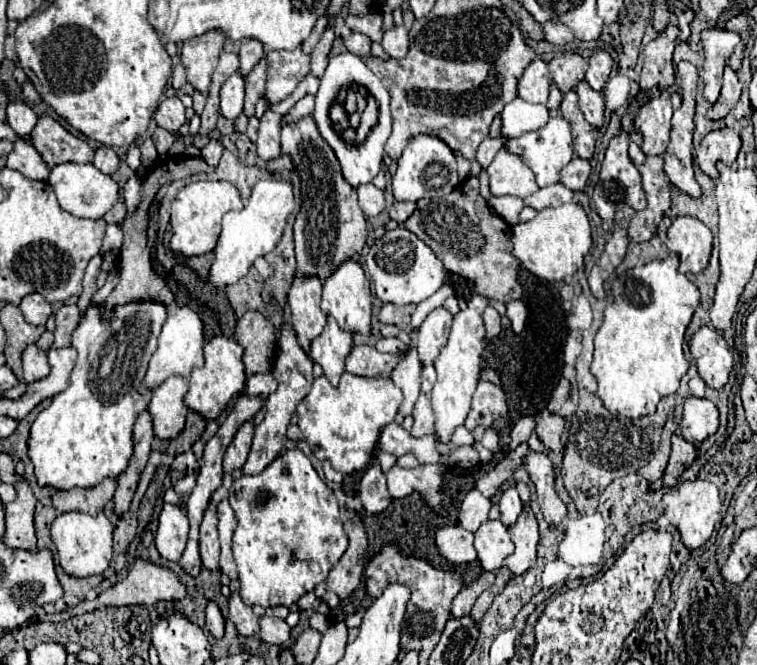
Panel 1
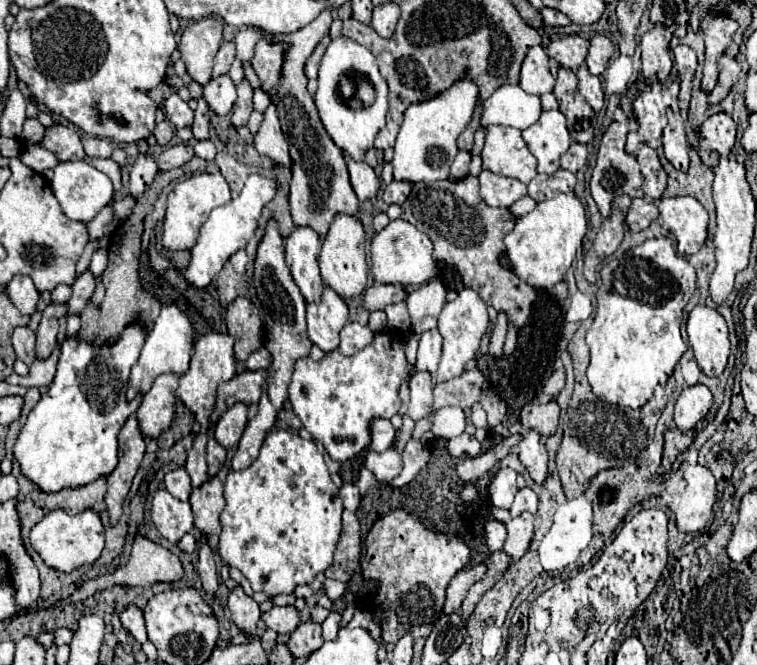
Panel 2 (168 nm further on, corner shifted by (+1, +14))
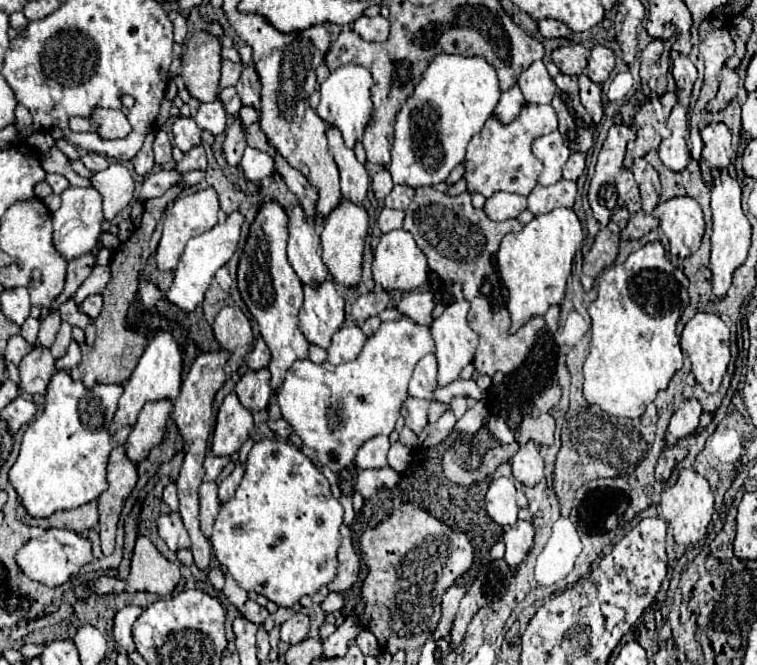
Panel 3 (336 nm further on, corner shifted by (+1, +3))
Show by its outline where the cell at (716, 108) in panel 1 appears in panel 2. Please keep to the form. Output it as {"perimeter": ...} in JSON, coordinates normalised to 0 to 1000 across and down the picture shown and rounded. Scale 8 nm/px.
{"perimeter":[[[956,81],[951,87],[951,93],[948,93],[948,105],[951,105],[951,117],[948,117],[946,132],[934,144],[937,156],[948,156],[948,153],[954,153],[962,144],[967,126],[975,120],[978,96],[970,87]]]}

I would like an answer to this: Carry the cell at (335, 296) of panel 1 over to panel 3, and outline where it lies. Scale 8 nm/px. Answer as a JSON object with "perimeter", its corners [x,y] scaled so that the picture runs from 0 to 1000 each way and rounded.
{"perimeter":[[[457,299],[449,302],[449,308],[433,323],[433,332],[428,335],[428,344],[423,350],[425,356],[425,392],[441,420],[441,426],[454,432],[473,432],[478,423],[478,377],[483,365],[486,350],[486,323],[478,308],[468,308]]]}

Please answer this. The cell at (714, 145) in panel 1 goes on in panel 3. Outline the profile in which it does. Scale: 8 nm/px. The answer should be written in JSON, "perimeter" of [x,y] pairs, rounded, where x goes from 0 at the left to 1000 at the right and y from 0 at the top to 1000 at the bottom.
{"perimeter":[[[938,185],[925,197],[925,205],[930,212],[927,239],[933,239],[941,251],[959,254],[972,236],[964,194],[956,185]]]}

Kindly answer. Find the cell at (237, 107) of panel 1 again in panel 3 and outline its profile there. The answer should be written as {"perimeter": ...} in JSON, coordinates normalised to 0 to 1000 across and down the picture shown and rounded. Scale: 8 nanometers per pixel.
{"perimeter":[[[285,149],[285,152],[277,152],[277,155],[267,155],[256,179],[259,179],[264,194],[275,194],[277,200],[288,203],[288,200],[293,200],[299,194],[301,170],[299,170],[293,152]]]}

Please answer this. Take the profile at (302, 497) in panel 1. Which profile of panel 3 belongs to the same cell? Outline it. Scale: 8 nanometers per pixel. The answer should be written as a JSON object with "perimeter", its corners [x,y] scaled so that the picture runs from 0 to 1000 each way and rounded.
{"perimeter":[[[365,660],[336,666],[328,681],[325,711],[312,735],[312,744],[293,756],[283,802],[277,808],[283,835],[291,850],[312,871],[325,889],[338,889],[367,913],[386,913],[396,898],[412,898],[425,880],[444,868],[444,829],[449,820],[449,798],[454,765],[436,741],[433,720],[394,672]]]}

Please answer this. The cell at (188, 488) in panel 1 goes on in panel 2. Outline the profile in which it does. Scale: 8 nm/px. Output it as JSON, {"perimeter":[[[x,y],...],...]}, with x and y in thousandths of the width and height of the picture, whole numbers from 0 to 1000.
{"perimeter":[[[232,704],[232,707],[222,710],[219,719],[217,719],[217,728],[219,728],[219,737],[230,749],[235,749],[240,755],[248,755],[251,740],[254,740],[254,731],[251,731],[251,716],[246,713],[243,704]]]}

